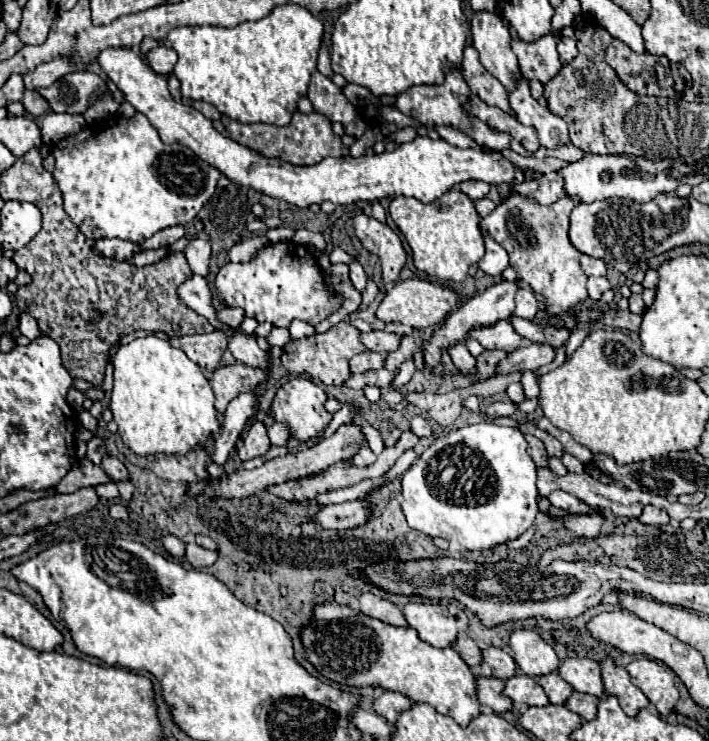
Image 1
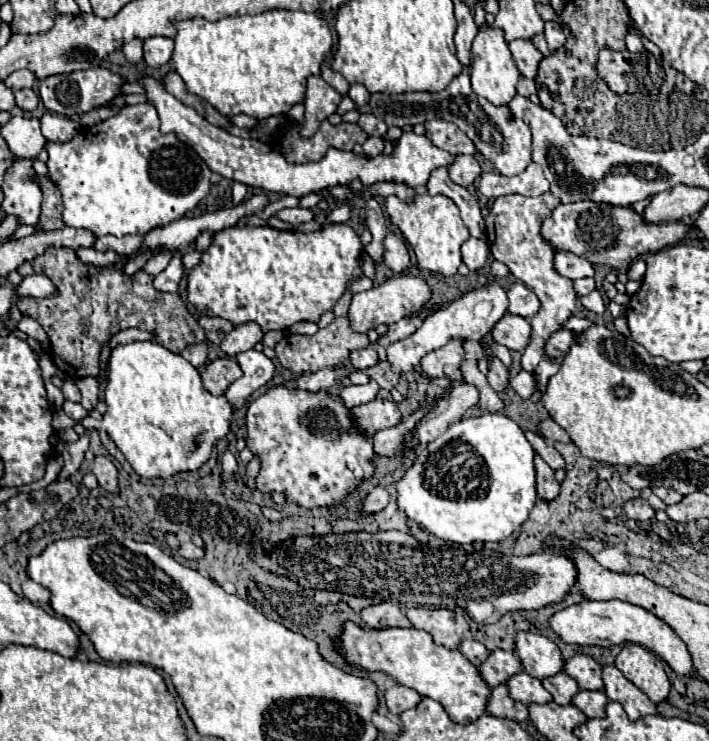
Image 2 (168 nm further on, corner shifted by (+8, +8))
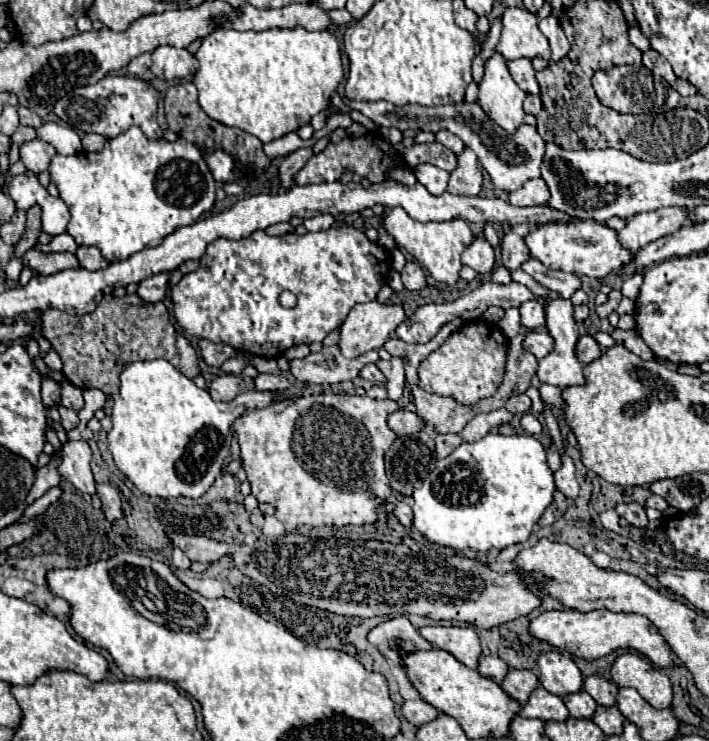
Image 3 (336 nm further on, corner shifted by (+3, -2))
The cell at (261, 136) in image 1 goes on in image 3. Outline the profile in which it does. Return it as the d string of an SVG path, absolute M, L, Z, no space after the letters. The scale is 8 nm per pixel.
M368 134L367 136L350 138L346 136L340 142L330 142L322 152L314 154L308 164L296 174L296 184L306 186L306 184L320 184L320 182L336 182L344 170L350 170L354 174L360 174L362 178L370 182L382 182L386 178L386 170L390 166L402 164L402 156L392 150L392 146L382 140L378 134Z

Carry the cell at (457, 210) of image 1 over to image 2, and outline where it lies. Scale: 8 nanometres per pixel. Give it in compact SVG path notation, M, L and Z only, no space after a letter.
M419 192L413 204L405 204L397 200L397 196L389 196L385 202L385 210L391 222L401 230L405 240L411 244L417 262L421 268L439 272L443 276L455 276L461 264L461 244L469 238L469 230L465 228L459 208L447 196L429 196L427 192Z

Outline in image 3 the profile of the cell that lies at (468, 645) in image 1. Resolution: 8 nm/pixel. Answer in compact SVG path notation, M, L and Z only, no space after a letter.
M480 656L480 662L478 662L478 672L494 682L502 682L502 678L506 676L506 670L508 666L504 668L504 660L500 660L498 656Z

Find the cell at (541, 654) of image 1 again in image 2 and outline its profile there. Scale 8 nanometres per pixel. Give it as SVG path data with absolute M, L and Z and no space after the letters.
M519 632L517 634L517 654L523 662L523 668L533 678L545 680L563 670L563 656L555 642L541 634Z

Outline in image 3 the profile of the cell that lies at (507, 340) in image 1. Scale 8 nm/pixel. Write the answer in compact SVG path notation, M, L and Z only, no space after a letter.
M528 332L522 346L526 346L526 350L540 360L552 350L552 338L546 332Z

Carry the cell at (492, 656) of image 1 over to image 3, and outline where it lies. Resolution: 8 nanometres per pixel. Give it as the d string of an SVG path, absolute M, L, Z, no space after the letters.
M510 668L500 686L502 686L502 690L504 690L512 700L516 700L518 704L524 704L524 702L528 700L530 692L540 686L540 682L538 682L536 674L530 672L530 670Z

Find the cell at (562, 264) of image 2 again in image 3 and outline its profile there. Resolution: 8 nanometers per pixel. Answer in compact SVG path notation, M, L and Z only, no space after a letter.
M538 260L524 262L522 270L528 272L542 286L558 292L562 298L570 298L582 286L580 276L566 274L566 272L560 272L560 270L550 270L548 266L542 266L542 262L538 262Z

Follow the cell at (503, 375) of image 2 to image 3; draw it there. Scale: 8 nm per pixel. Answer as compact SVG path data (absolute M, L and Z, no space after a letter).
M514 394L514 398L510 398L506 402L506 410L510 410L512 414L516 414L516 412L524 414L528 408L530 408L530 398L526 394Z

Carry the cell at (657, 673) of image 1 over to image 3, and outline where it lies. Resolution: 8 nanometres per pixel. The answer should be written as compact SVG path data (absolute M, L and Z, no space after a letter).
M622 654L612 666L612 680L618 686L628 686L640 692L640 696L654 708L670 708L672 686L664 672L654 668L652 662L638 654Z

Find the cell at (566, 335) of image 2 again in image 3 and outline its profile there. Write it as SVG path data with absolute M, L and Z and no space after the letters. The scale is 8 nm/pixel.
M588 334L586 336L580 336L578 346L576 346L576 356L578 356L578 360L582 364L588 364L588 362L596 360L600 354L602 354L600 352L600 346L596 344L596 340L592 336L588 336Z

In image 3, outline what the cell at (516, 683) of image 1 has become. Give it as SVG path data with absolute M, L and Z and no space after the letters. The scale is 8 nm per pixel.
M538 686L528 702L520 708L520 712L524 718L540 718L540 720L556 720L562 722L568 718L568 708L564 706L562 698L556 694L550 694L548 690L544 690L542 686Z

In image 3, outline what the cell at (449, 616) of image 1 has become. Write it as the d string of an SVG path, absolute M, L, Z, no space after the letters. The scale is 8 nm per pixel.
M424 626L420 634L436 648L450 652L456 660L460 660L468 668L478 666L480 658L480 642L474 628L460 626Z

